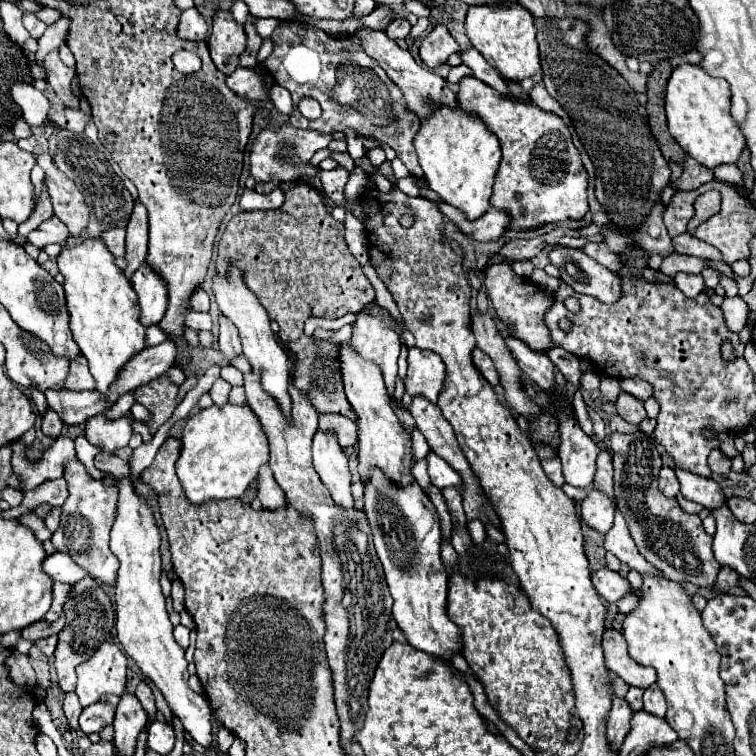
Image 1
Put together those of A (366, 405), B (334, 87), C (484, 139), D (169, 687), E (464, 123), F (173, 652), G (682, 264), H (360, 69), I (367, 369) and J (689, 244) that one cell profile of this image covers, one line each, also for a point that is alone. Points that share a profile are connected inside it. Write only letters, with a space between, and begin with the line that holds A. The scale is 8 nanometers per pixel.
A I
B H
C E
D F
G
J

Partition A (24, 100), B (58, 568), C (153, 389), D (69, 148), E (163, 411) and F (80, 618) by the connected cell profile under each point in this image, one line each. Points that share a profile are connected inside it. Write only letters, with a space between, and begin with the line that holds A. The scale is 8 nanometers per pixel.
A
B
C E
D
F

